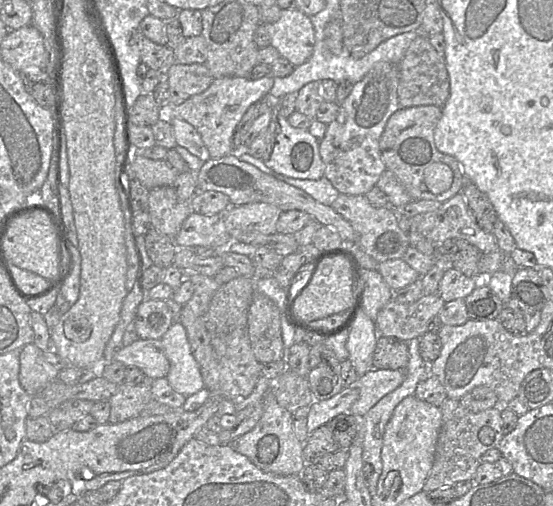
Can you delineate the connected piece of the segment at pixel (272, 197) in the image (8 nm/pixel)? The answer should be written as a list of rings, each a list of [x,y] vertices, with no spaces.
[[[231,152],[225,157],[208,159],[195,174],[198,192],[221,192],[229,198],[231,206],[264,202],[277,207],[281,212],[300,210],[309,214],[318,224],[336,231],[342,237],[345,244],[357,244],[357,234],[352,225],[330,205],[324,205],[313,199],[306,192],[265,174],[253,165],[239,160],[235,152]]]

